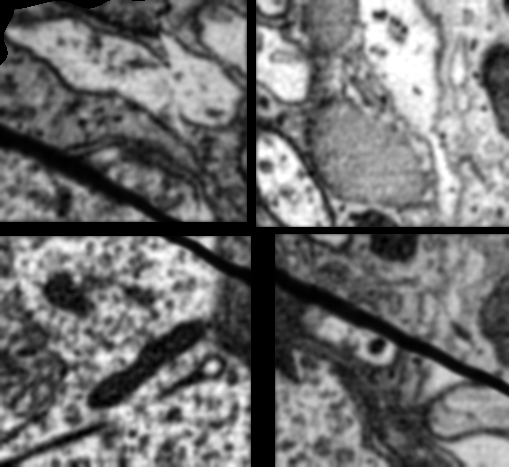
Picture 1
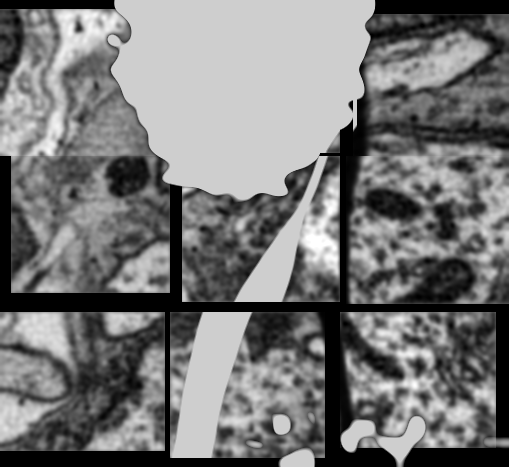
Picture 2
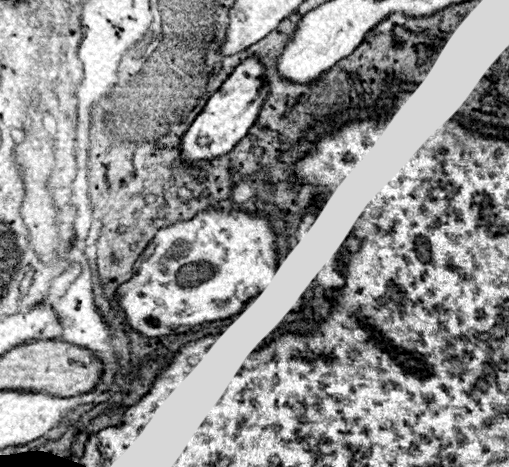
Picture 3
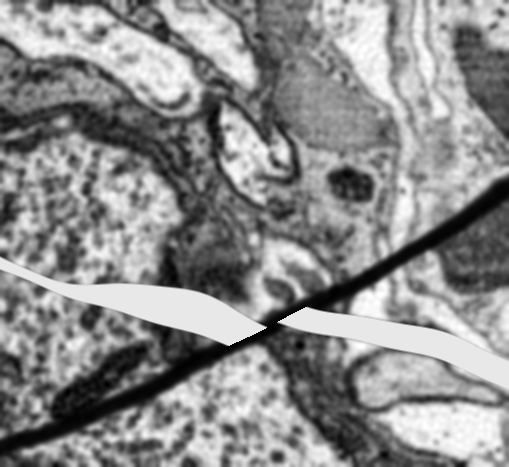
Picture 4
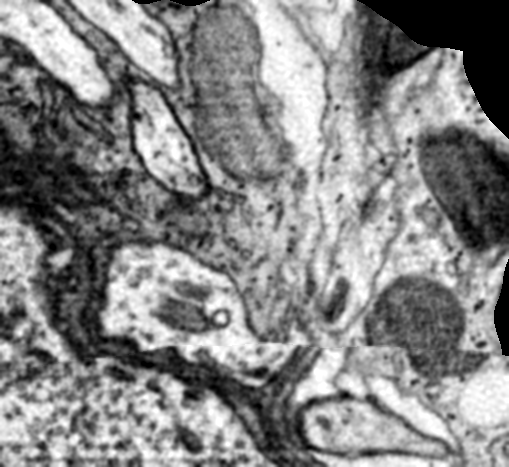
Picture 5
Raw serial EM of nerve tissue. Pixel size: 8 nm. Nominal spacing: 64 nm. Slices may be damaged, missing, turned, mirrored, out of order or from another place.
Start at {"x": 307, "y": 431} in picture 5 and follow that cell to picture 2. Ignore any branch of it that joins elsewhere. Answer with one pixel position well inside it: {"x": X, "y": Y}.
{"x": 3, "y": 370}

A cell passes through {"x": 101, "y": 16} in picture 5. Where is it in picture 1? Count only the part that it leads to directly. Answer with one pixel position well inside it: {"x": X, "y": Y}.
{"x": 281, "y": 66}

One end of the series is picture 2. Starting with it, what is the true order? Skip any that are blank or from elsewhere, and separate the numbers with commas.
2, 1, 4, 3, 5

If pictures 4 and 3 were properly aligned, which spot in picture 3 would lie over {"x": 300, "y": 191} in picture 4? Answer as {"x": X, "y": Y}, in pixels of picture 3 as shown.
{"x": 163, "y": 188}

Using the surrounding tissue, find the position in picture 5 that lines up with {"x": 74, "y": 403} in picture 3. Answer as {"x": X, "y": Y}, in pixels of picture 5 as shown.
{"x": 335, "y": 461}

